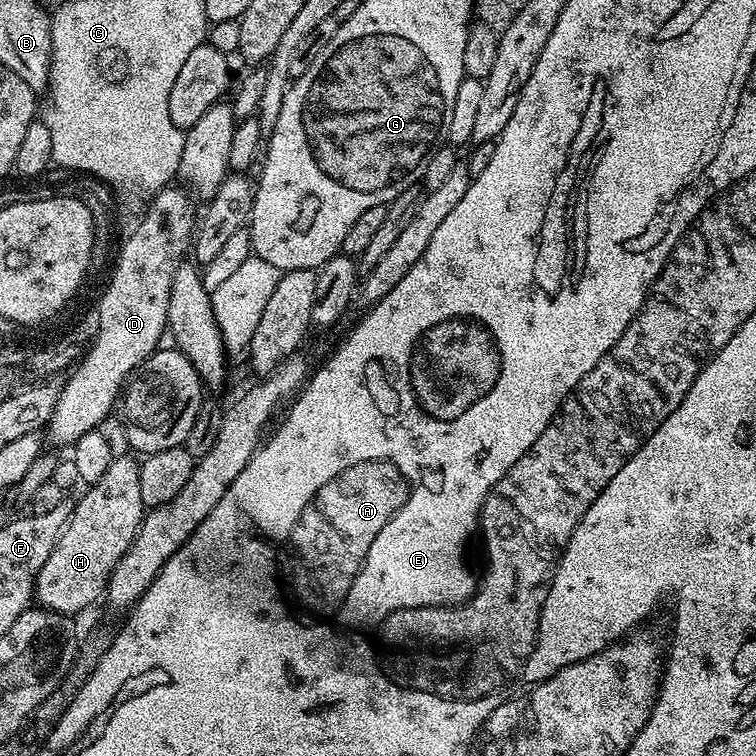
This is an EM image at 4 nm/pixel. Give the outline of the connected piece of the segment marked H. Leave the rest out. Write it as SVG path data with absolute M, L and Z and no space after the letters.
M128 456L113 458L106 474L85 491L88 493L80 501L75 501L68 525L54 550L50 550L46 566L38 570L34 600L39 607L50 612L77 614L105 595L110 574L136 540L136 531L146 511L138 482L140 460Z

